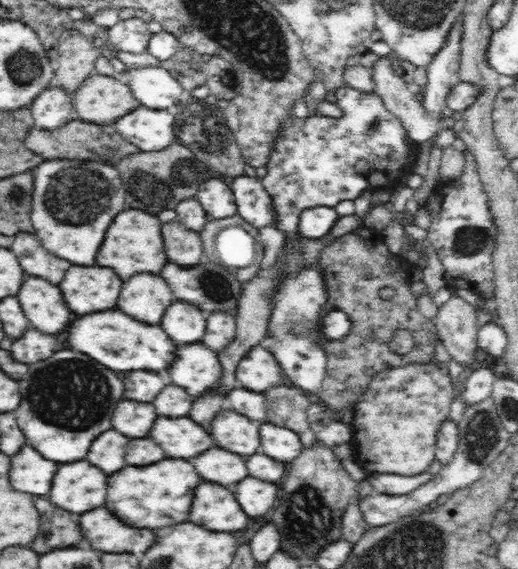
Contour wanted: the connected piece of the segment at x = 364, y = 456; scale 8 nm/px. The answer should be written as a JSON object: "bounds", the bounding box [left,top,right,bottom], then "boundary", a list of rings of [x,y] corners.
{"bounds":[351,357,454,477],"boundary":[[[444,357],[432,361],[412,361],[378,370],[357,398],[351,428],[353,462],[366,474],[393,474],[403,477],[429,471],[434,463],[437,437],[444,421],[449,421],[454,395],[454,379]]]}

